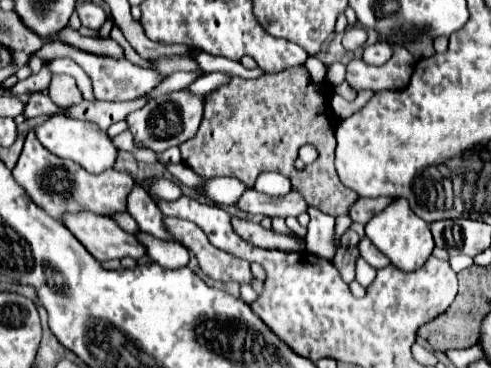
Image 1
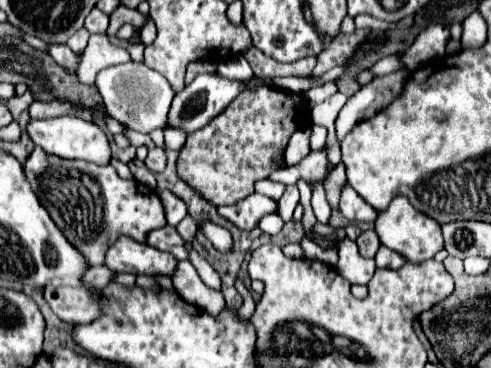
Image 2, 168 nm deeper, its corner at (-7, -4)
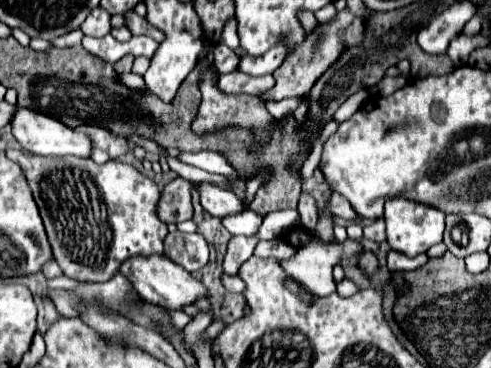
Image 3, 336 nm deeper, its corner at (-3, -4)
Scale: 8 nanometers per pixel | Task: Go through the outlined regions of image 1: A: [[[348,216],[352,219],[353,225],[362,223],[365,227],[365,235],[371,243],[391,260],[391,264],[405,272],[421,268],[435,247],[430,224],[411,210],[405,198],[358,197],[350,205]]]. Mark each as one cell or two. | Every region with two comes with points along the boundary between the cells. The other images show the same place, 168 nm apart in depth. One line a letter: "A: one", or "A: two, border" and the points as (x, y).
A: two, border (393, 199), (378, 212), (365, 225)

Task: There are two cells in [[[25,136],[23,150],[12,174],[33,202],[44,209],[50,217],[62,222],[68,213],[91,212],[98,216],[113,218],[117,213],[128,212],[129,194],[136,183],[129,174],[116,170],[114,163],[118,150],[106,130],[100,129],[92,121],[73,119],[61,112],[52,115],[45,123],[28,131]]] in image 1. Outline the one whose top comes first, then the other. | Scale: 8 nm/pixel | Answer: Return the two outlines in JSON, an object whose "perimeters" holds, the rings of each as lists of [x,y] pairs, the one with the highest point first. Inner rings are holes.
{"perimeters":[[[[64,112],[52,115],[41,125],[35,127],[37,140],[49,152],[57,157],[70,159],[88,170],[89,173],[103,173],[106,169],[114,168],[118,150],[112,143],[106,130],[100,129],[96,123],[87,120],[73,119]]],[[[35,130],[28,131],[25,136],[23,150],[12,174],[33,202],[44,209],[50,217],[62,222],[68,213],[91,212],[98,216],[113,218],[117,213],[128,212],[129,194],[136,186],[132,176],[116,170],[115,167],[106,169],[103,173],[89,173],[77,162],[57,157],[45,149],[37,140]]]]}

